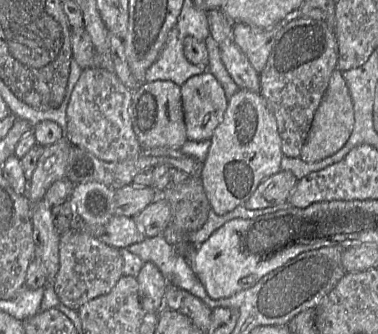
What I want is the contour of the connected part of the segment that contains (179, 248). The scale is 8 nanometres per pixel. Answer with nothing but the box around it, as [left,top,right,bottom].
[160,177,292,263]

